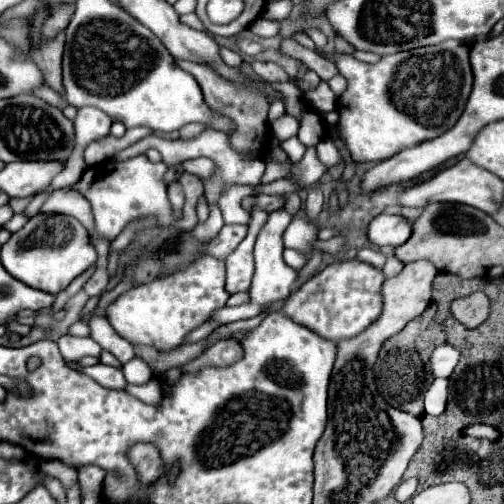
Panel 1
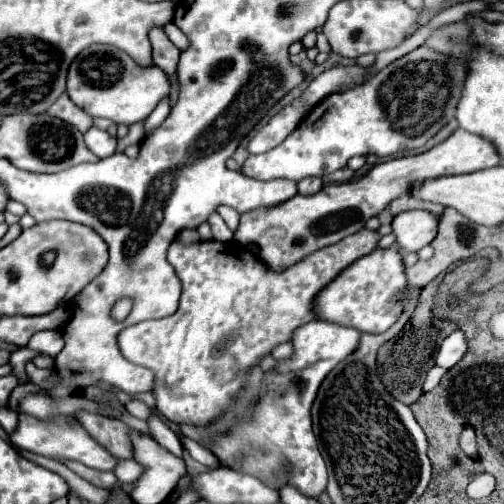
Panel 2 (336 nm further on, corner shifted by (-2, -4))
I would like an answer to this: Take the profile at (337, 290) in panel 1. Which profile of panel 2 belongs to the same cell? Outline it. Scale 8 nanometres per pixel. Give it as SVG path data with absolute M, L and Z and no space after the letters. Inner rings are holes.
M376 248L368 256L362 256L330 284L326 284L314 298L314 314L326 322L352 326L358 332L380 334L388 330L402 312L402 292L406 288L406 274L402 254L396 248Z

